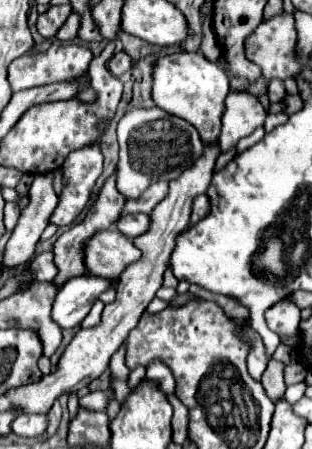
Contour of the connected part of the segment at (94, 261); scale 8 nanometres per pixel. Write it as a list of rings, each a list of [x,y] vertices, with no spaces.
[[[115,228],[97,232],[97,236],[85,244],[85,268],[103,278],[119,278],[123,268],[139,256],[141,252],[133,242]]]

